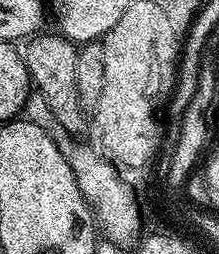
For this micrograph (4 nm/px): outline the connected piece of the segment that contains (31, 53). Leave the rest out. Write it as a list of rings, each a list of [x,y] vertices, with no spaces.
[[[39,33],[25,44],[24,58],[30,74],[30,82],[36,88],[37,94],[42,95],[44,101],[48,101],[48,109],[52,109],[52,117],[56,117],[56,121],[64,125],[69,135],[78,137],[81,136],[80,133],[85,129],[86,123],[88,127],[88,115],[82,110],[79,90],[76,87],[78,47],[60,33],[46,34]]]

